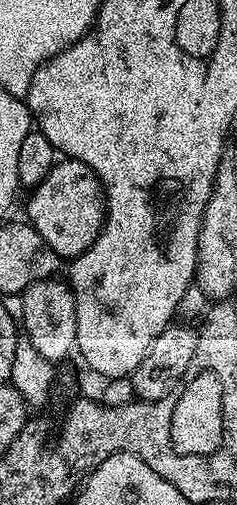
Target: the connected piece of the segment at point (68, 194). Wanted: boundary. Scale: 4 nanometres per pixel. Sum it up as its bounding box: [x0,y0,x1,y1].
[26,157,107,260]

